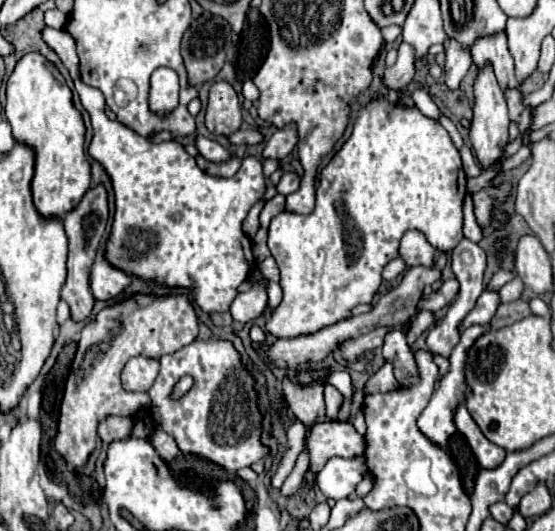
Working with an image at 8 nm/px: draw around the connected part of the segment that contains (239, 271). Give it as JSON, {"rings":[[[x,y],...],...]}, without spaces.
{"rings":[[[44,27],[44,29],[42,29],[42,39],[48,43],[50,49],[54,49],[54,51],[58,53],[58,57],[60,57],[62,63],[68,67],[68,71],[70,71],[70,75],[72,75],[72,79],[74,79],[74,87],[76,87],[76,93],[78,93],[78,97],[80,97],[80,103],[82,103],[82,107],[88,111],[90,121],[92,121],[92,143],[90,143],[90,147],[88,147],[88,153],[90,153],[90,157],[92,157],[94,161],[98,161],[98,163],[104,167],[104,171],[108,173],[108,177],[110,177],[110,181],[112,181],[112,189],[114,189],[114,197],[116,197],[116,213],[114,213],[112,231],[110,231],[110,235],[108,235],[108,239],[106,239],[106,261],[110,261],[110,265],[118,265],[118,269],[122,269],[122,271],[124,271],[126,275],[130,275],[130,277],[140,277],[142,281],[156,281],[156,283],[160,283],[162,287],[168,287],[168,289],[174,289],[174,287],[188,289],[188,291],[192,293],[194,303],[196,303],[204,313],[224,313],[224,311],[228,311],[230,303],[234,301],[234,297],[236,297],[236,293],[238,293],[236,287],[238,287],[242,281],[246,281],[248,273],[250,273],[252,267],[254,267],[254,257],[252,257],[250,239],[242,233],[242,221],[244,221],[244,217],[248,215],[250,207],[252,207],[256,201],[260,201],[262,195],[264,195],[264,191],[266,191],[266,181],[264,181],[264,177],[262,177],[262,163],[260,163],[256,157],[244,157],[244,159],[242,159],[242,165],[240,165],[240,169],[238,169],[238,173],[236,173],[234,177],[230,177],[230,179],[212,177],[212,175],[204,173],[204,171],[196,165],[196,159],[190,157],[190,155],[186,153],[186,149],[184,149],[180,143],[176,143],[176,141],[152,143],[150,137],[140,137],[140,135],[136,135],[136,133],[134,133],[132,129],[128,129],[126,125],[108,119],[106,113],[104,113],[104,95],[102,95],[98,89],[94,89],[94,87],[90,87],[90,85],[86,85],[86,83],[80,81],[76,45],[74,45],[74,39],[68,35],[68,31],[64,31],[64,29],[56,31],[56,29]]]}

